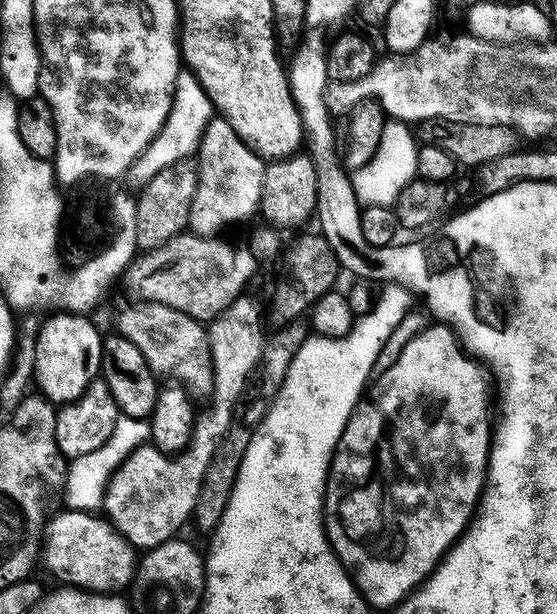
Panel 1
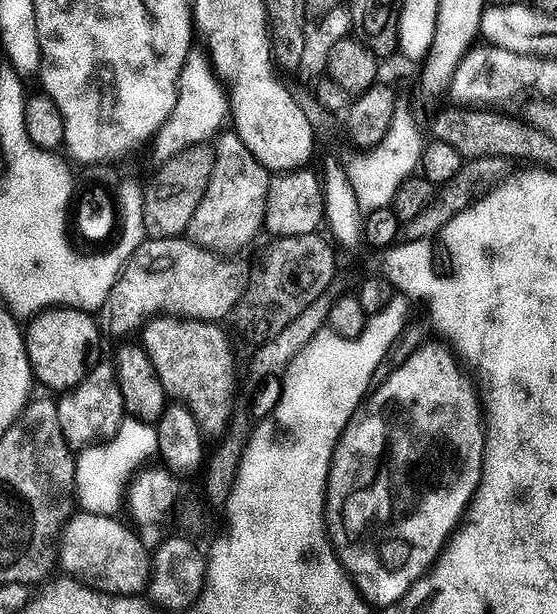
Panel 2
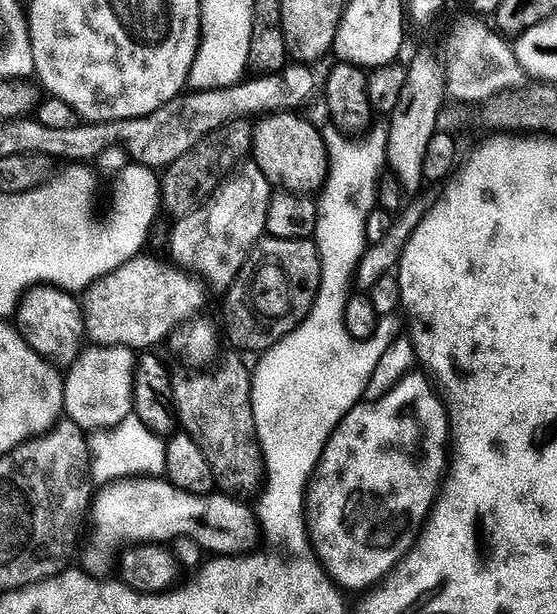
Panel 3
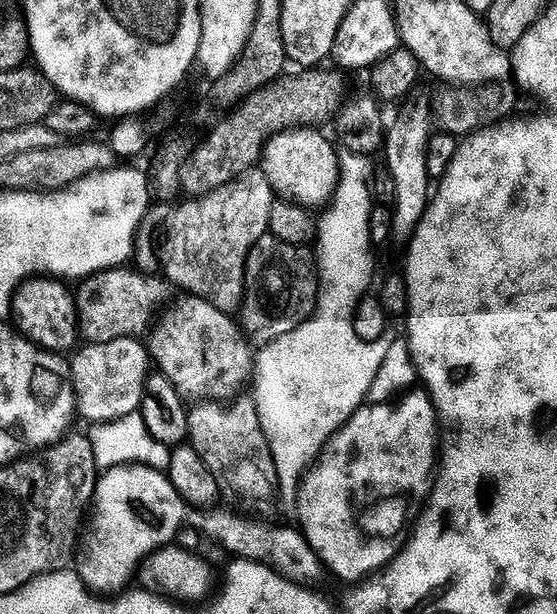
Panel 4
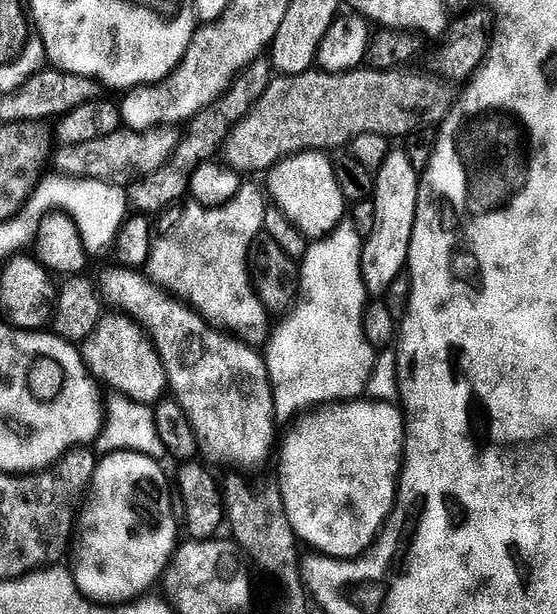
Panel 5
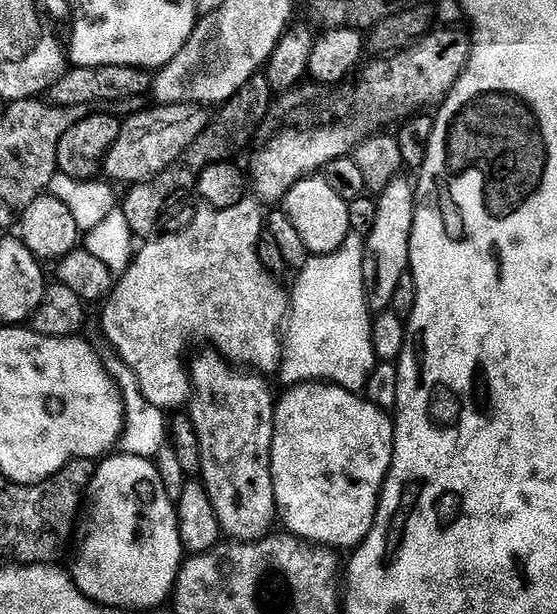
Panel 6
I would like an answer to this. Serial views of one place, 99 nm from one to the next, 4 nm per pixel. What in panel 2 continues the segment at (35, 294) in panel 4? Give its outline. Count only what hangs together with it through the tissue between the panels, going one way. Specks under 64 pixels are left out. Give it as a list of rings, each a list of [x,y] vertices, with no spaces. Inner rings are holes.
[[[53,307],[39,313],[29,324],[32,325],[26,328],[26,343],[33,377],[53,388],[56,394],[76,388],[88,375],[88,351],[92,343],[102,336],[97,321],[89,313],[76,308]]]

